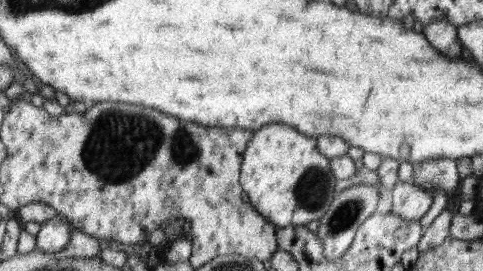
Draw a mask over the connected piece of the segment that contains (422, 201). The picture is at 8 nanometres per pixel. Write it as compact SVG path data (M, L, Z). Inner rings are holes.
M396 182L392 188L392 210L390 214L402 220L420 220L432 206L432 194L416 188L412 182Z

